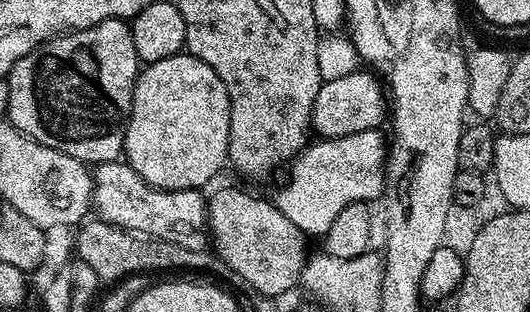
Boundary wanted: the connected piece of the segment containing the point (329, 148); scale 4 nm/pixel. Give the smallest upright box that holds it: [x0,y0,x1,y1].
[272,128,387,238]

